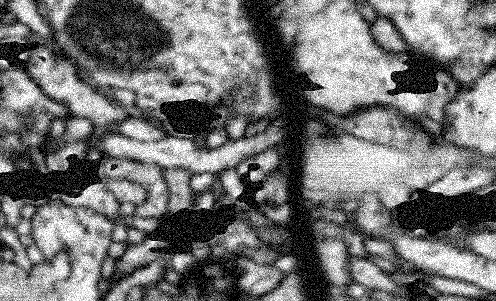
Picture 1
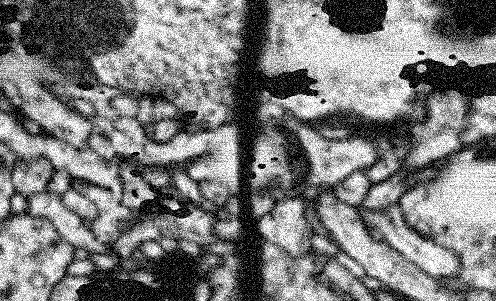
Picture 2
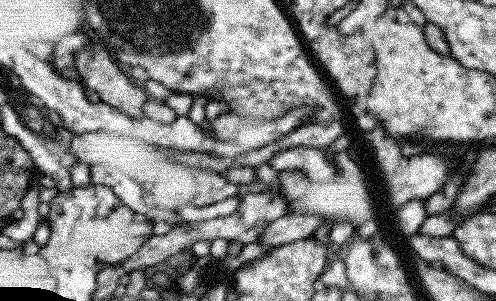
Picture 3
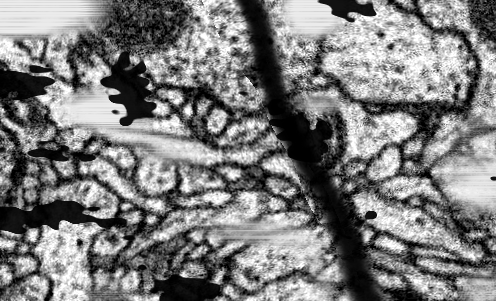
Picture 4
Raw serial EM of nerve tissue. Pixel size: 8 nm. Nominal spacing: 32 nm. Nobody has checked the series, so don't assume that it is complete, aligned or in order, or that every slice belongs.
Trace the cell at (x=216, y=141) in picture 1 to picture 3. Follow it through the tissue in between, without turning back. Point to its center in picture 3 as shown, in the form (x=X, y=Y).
(x=225, y=126)

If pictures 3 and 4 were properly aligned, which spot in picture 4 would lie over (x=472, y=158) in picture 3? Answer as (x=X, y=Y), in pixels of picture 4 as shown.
(x=436, y=114)

